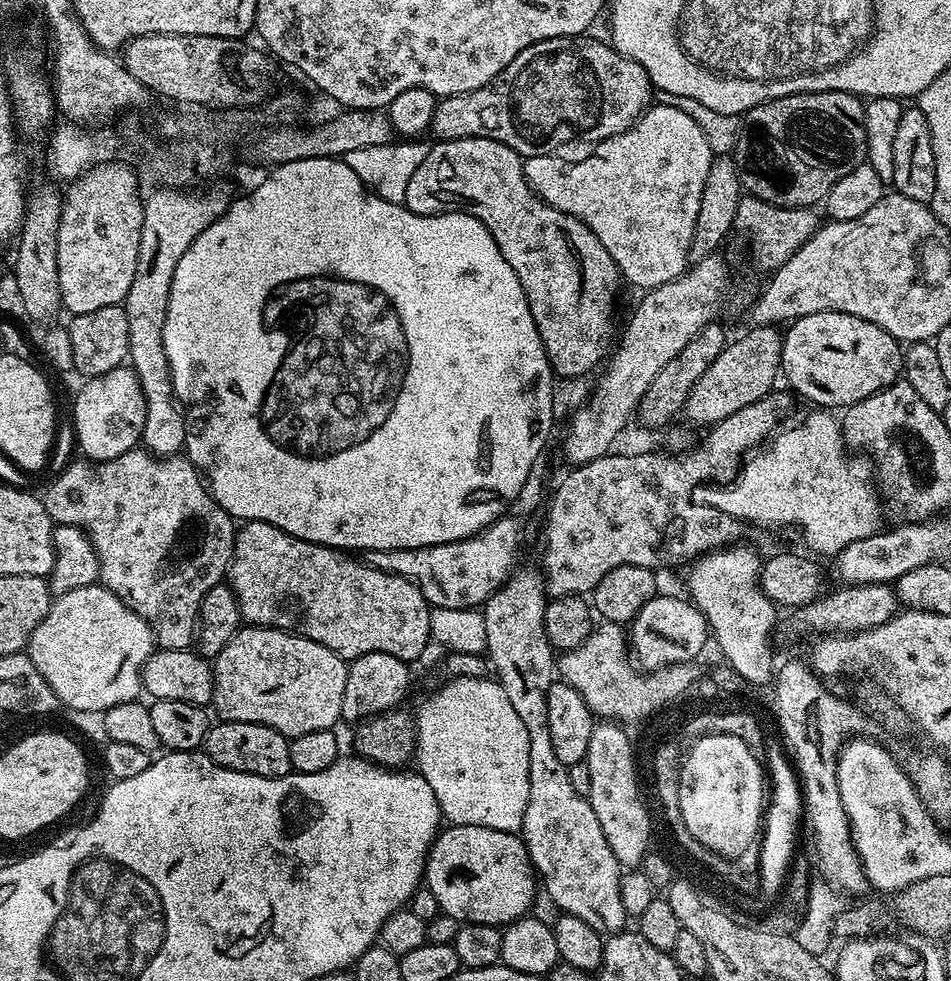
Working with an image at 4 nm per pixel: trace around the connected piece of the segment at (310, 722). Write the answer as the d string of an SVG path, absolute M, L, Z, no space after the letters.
M241 627L214 657L214 694L211 707L220 720L265 724L289 738L310 734L310 730L335 729L341 723L342 693L346 690L348 664L334 650L280 628Z

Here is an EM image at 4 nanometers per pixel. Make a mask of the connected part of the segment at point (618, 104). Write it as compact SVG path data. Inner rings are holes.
M585 34L583 36L563 36L562 38L550 38L538 42L534 46L526 46L526 50L522 50L522 54L518 54L518 58L514 58L514 62L510 62L510 66L506 66L500 73L495 76L486 86L482 86L478 90L470 90L466 94L458 94L457 96L443 97L437 103L434 110L434 118L430 127L431 135L436 135L437 141L442 140L461 140L462 138L478 138L485 136L494 142L502 142L506 146L510 146L515 150L521 158L530 156L551 156L554 148L552 148L552 136L564 136L568 132L568 124L572 128L576 128L576 132L582 139L587 142L595 142L598 140L605 140L611 136L617 136L627 130L632 123L640 117L640 113L645 108L653 103L654 89L650 78L646 74L646 70L642 70L642 66L638 66L636 62L630 58L626 58L621 52L617 52L612 47L611 43L600 40L591 40L591 35Z

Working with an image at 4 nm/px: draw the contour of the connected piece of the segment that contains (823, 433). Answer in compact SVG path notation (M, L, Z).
M812 411L816 412L810 413L805 420L800 420L789 428L781 427L763 447L753 451L743 461L738 475L727 486L709 487L712 489L705 494L703 503L711 506L717 513L731 516L737 522L749 520L764 528L797 528L804 535L805 542L813 548L813 553L821 552L832 558L852 542L870 538L881 531L882 525L876 517L880 512L881 497L874 483L873 465L863 455L849 454L846 451L841 421L837 417L835 420L831 411Z

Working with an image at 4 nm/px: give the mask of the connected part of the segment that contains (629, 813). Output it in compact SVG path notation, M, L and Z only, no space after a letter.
M600 722L593 727L586 763L590 770L587 798L598 817L598 826L602 826L602 834L606 834L606 842L610 842L610 850L614 850L614 858L618 858L621 869L639 869L644 856L650 851L651 841L647 833L651 830L648 829L643 808L636 800L628 744L624 736L616 731L616 722Z

